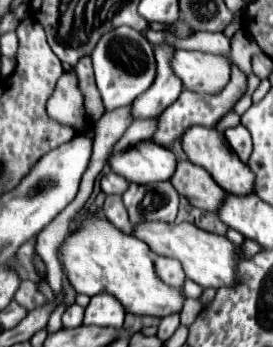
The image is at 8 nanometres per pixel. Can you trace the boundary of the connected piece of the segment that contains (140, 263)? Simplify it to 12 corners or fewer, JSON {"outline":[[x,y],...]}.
{"outline":[[80,216],[60,246],[78,294],[112,294],[126,312],[182,310],[150,248],[106,216]]}

